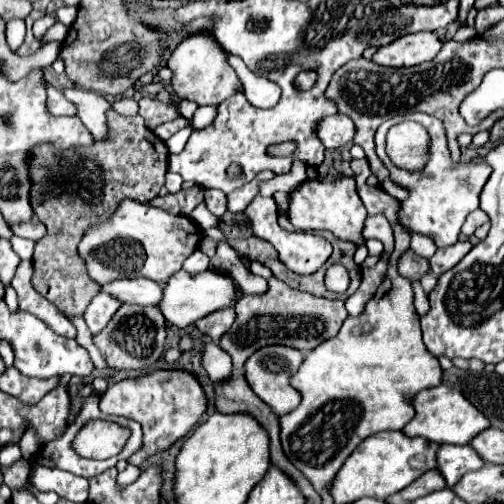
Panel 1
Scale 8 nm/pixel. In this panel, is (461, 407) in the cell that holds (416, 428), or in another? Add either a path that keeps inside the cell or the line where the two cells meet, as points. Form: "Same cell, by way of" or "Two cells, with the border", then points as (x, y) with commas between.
Same cell, by way of (441, 427)

